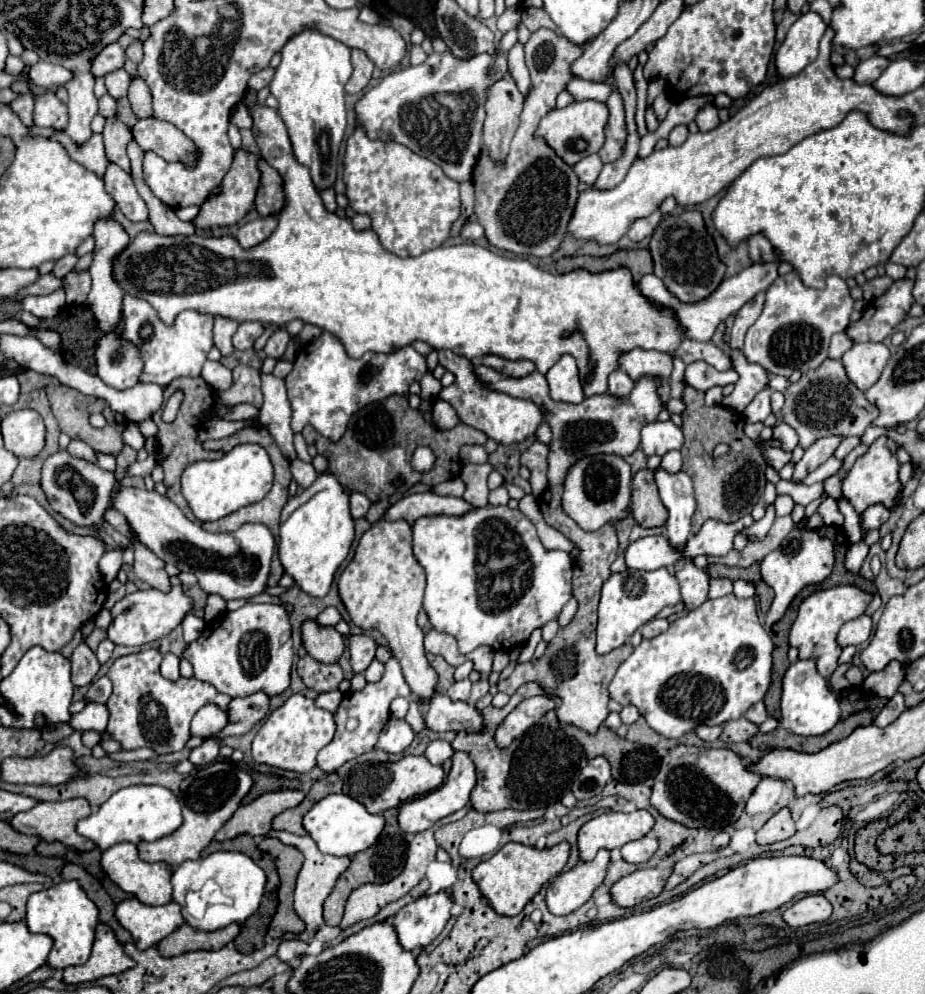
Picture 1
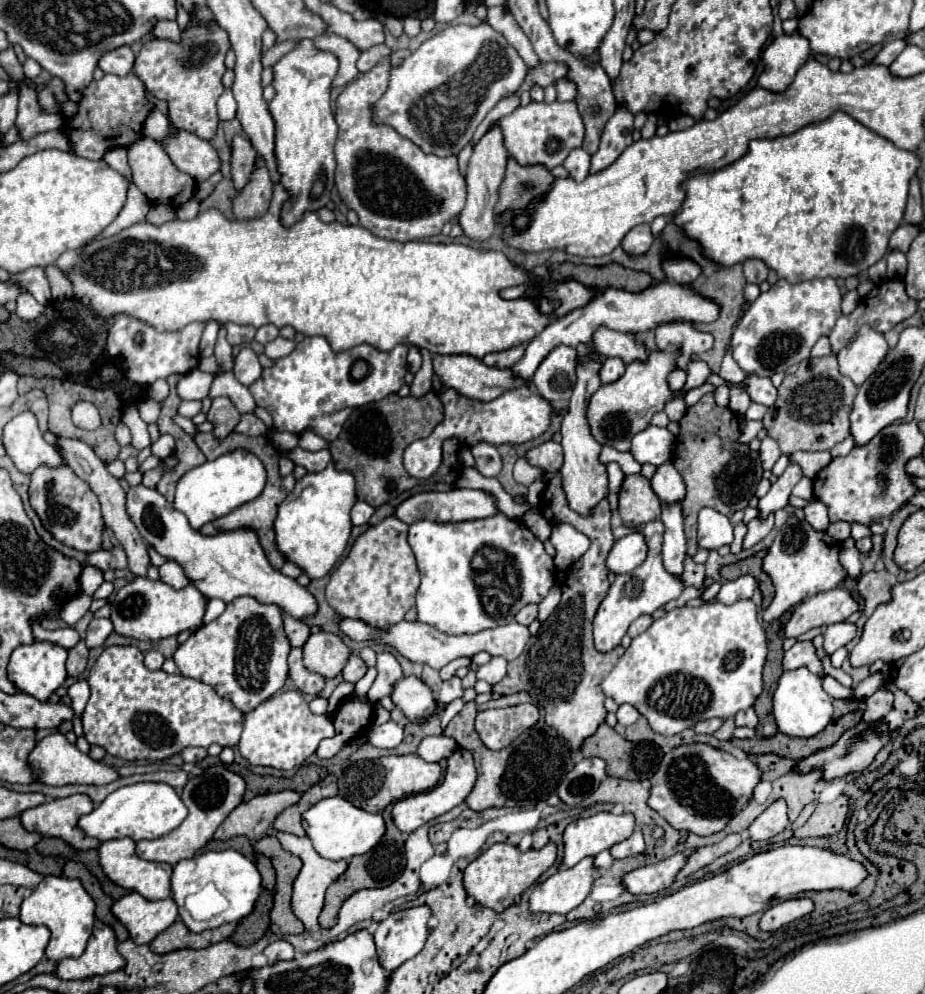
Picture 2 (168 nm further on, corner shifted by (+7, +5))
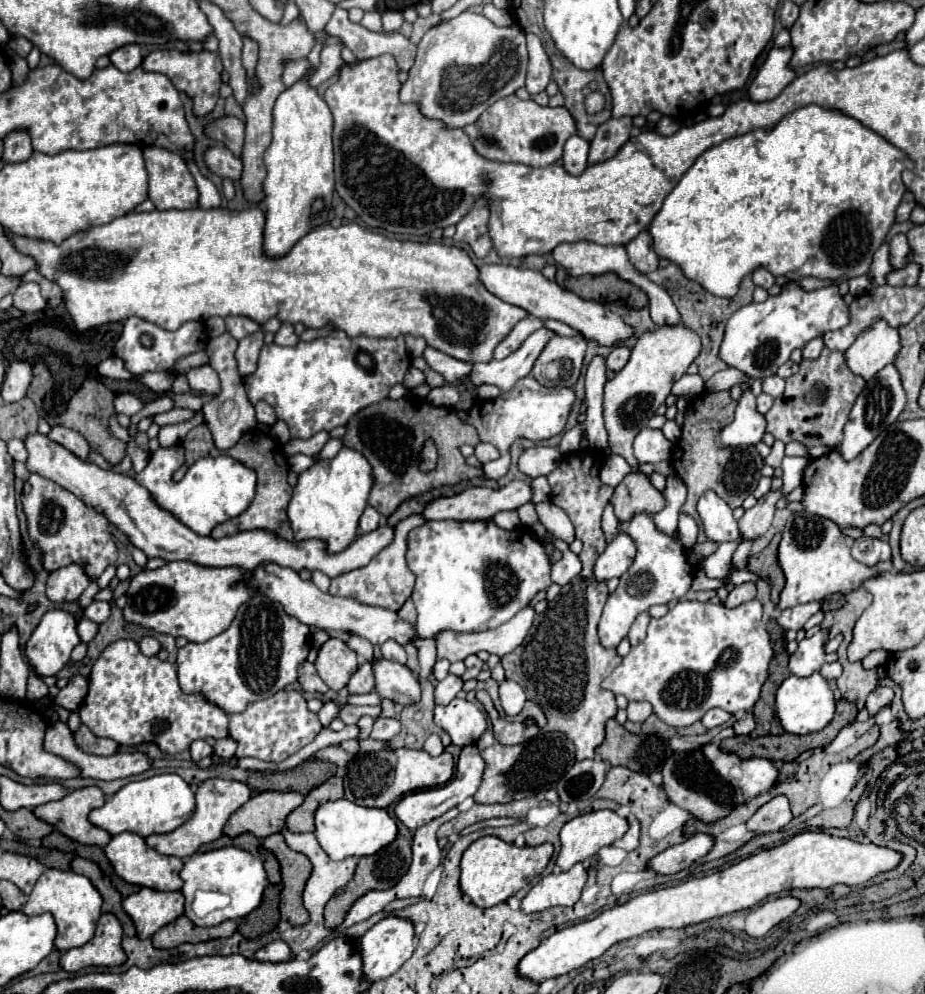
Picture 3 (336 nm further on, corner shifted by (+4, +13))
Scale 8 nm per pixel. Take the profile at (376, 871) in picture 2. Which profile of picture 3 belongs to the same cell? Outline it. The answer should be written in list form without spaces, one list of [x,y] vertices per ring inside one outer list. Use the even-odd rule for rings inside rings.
[[[397,821],[397,827],[399,827],[397,839],[393,843],[389,843],[387,847],[383,847],[381,851],[377,851],[375,855],[361,857],[359,863],[357,863],[357,871],[355,871],[353,879],[345,887],[341,887],[341,889],[335,891],[335,895],[331,897],[331,901],[325,907],[325,927],[335,929],[337,925],[341,925],[343,919],[345,919],[347,907],[351,907],[351,903],[359,895],[363,895],[363,893],[367,893],[371,889],[389,889],[389,887],[393,887],[407,873],[407,869],[411,865],[411,841],[413,841],[413,833],[401,821]]]

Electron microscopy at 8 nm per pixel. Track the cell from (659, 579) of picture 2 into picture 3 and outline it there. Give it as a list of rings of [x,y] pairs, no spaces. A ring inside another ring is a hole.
[[[649,513],[635,515],[627,525],[627,535],[637,545],[637,555],[633,565],[621,575],[619,587],[609,595],[601,621],[599,621],[599,639],[603,647],[617,647],[621,639],[627,635],[635,617],[647,611],[655,603],[669,603],[673,599],[681,599],[693,581],[693,567],[687,563],[687,551],[675,543],[669,535],[659,531]]]

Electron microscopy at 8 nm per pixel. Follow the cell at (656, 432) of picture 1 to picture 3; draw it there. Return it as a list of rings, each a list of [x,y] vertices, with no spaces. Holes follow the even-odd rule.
[[[645,427],[637,433],[633,449],[639,463],[659,463],[671,457],[673,443],[663,435],[661,429]]]

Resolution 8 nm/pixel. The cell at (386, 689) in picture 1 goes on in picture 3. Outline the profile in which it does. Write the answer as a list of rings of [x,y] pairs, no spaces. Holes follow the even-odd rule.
[[[395,641],[383,643],[383,645],[381,645],[381,653],[383,653],[383,657],[389,659],[389,661],[397,661],[397,663],[405,663],[405,661],[407,661],[403,647],[401,647],[399,643],[395,643]]]

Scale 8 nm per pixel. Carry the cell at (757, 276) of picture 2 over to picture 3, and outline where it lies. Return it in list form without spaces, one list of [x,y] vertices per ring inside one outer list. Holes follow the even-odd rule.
[[[763,267],[755,269],[755,271],[751,273],[751,277],[753,277],[753,281],[755,281],[759,287],[765,287],[765,289],[769,289],[769,287],[775,283],[775,277],[773,277],[767,269],[763,269]]]

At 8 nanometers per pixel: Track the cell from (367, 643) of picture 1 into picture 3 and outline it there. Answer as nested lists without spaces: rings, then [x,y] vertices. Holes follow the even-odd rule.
[[[363,661],[357,671],[351,675],[349,685],[347,685],[349,693],[367,693],[373,689],[373,669],[371,669],[371,661]]]

